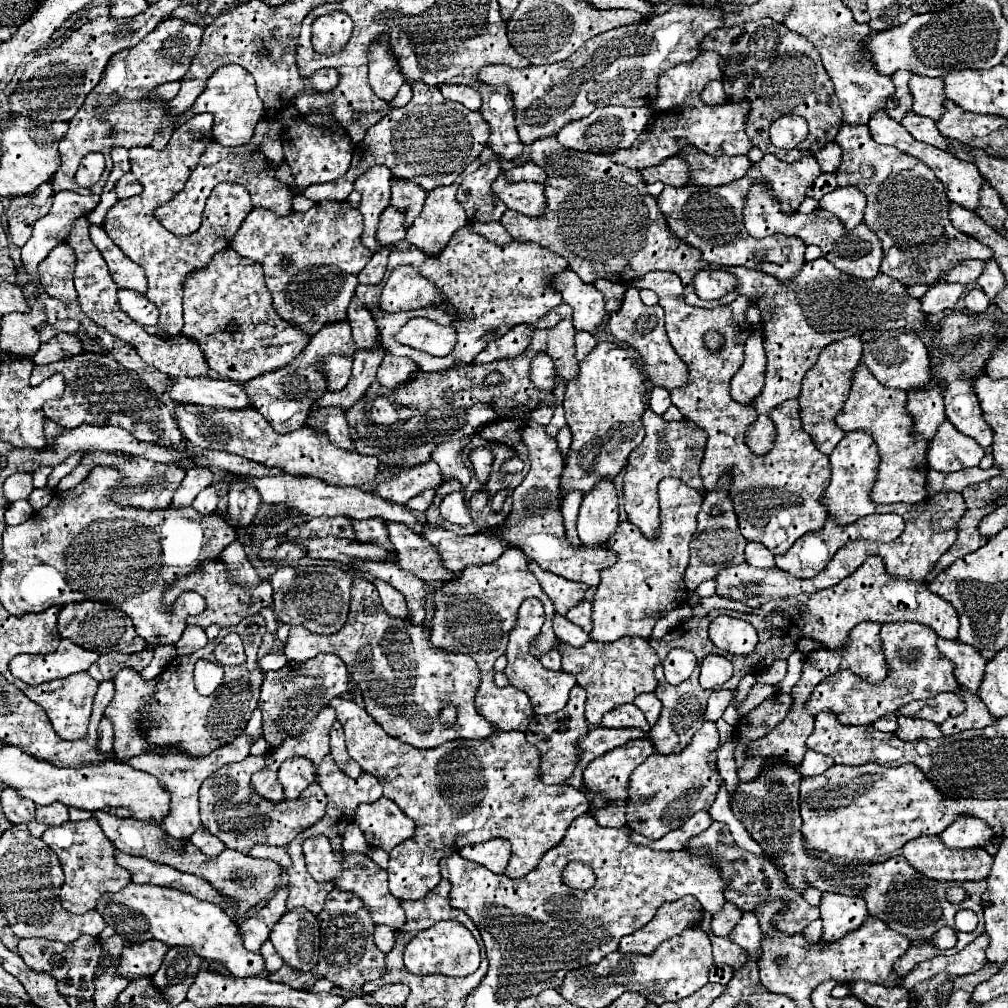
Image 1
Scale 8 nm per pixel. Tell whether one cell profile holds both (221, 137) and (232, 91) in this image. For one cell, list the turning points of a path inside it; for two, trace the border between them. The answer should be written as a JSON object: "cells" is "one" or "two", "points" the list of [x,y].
{"cells":"one","points":[[223,135],[231,133]]}

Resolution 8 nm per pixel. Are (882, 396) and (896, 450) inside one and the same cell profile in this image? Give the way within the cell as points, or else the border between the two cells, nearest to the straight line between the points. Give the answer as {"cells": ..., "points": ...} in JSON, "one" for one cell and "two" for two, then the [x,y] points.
{"cells":"one","points":[[891,409],[895,441]]}

